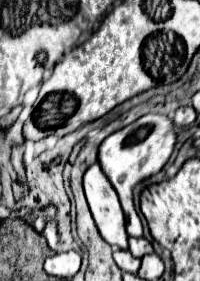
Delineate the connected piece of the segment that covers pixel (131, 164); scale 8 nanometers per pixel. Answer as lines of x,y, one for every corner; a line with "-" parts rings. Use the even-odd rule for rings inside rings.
146,114
146,116
138,118
136,122
128,124
126,128
110,134
98,148
98,162
102,166
102,172
108,176
108,180
112,182
112,188
116,190
116,194
120,198
122,210
126,214
128,234
134,238
142,236
142,220
134,208
132,190
138,182
158,174
164,168
164,164
168,162
168,158
174,150
176,134
179,134
183,129
184,126
172,124
172,120
164,114

